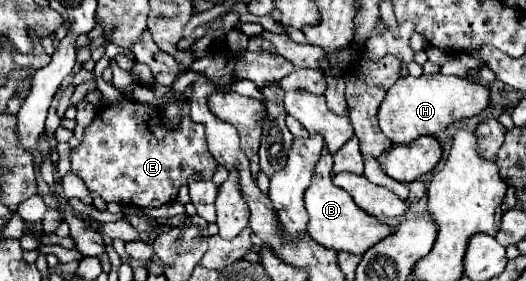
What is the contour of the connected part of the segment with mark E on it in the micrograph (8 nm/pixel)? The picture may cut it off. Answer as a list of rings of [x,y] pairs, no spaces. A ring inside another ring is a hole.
[[[123,100],[121,106],[103,106],[99,108],[93,122],[85,128],[83,142],[71,150],[71,164],[73,172],[83,178],[91,192],[97,192],[107,204],[117,202],[125,206],[139,206],[139,208],[157,208],[177,198],[179,188],[187,182],[191,174],[201,174],[203,178],[211,180],[215,172],[215,158],[207,150],[207,136],[205,126],[195,124],[187,118],[187,104],[183,108],[181,124],[175,132],[167,132],[161,124],[161,114],[151,110],[147,104],[135,100]]]

